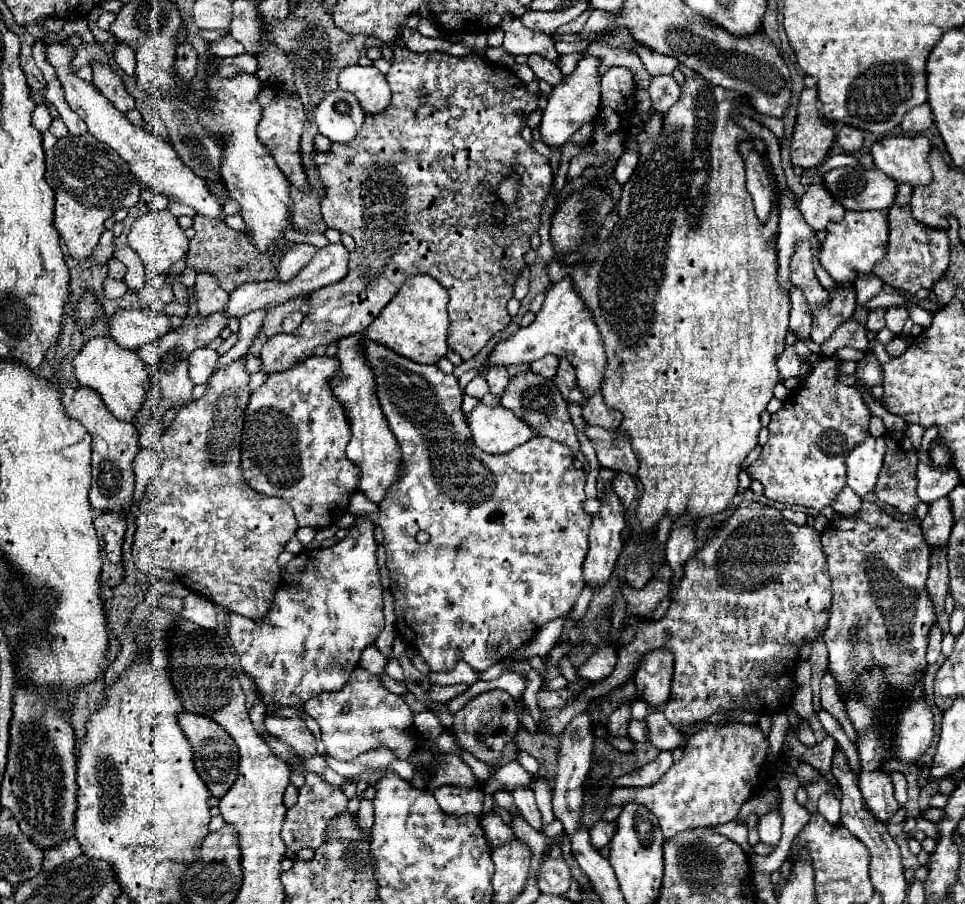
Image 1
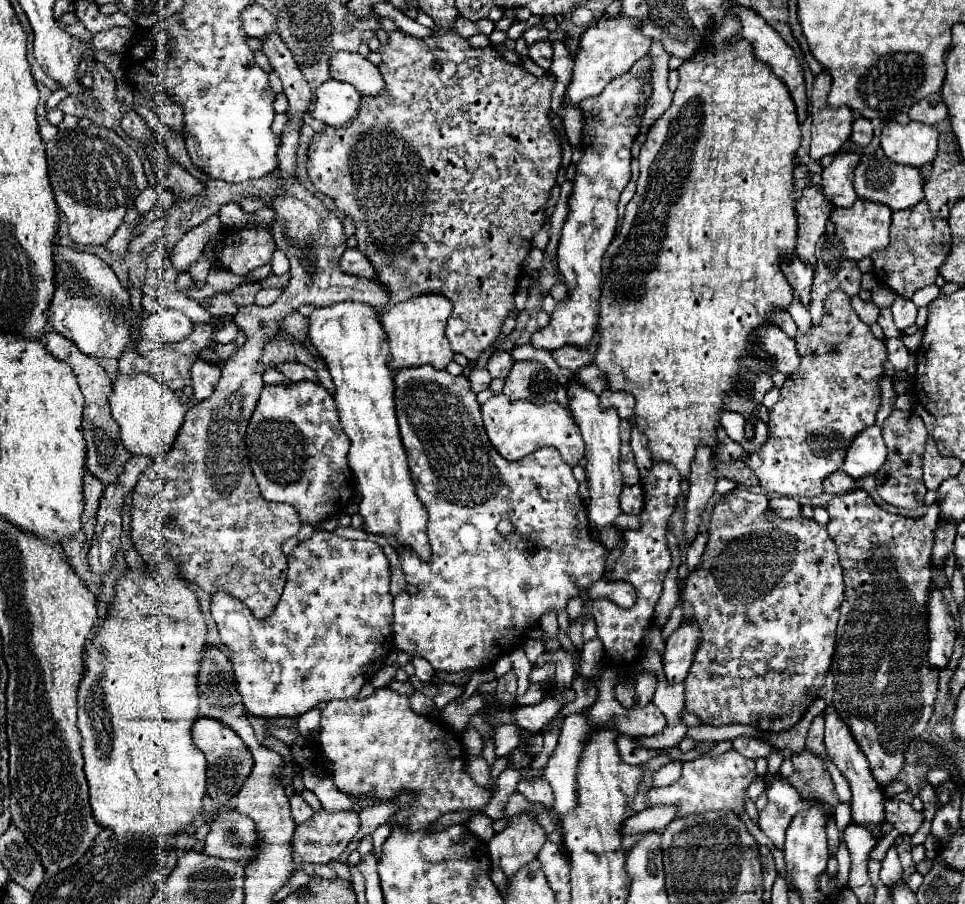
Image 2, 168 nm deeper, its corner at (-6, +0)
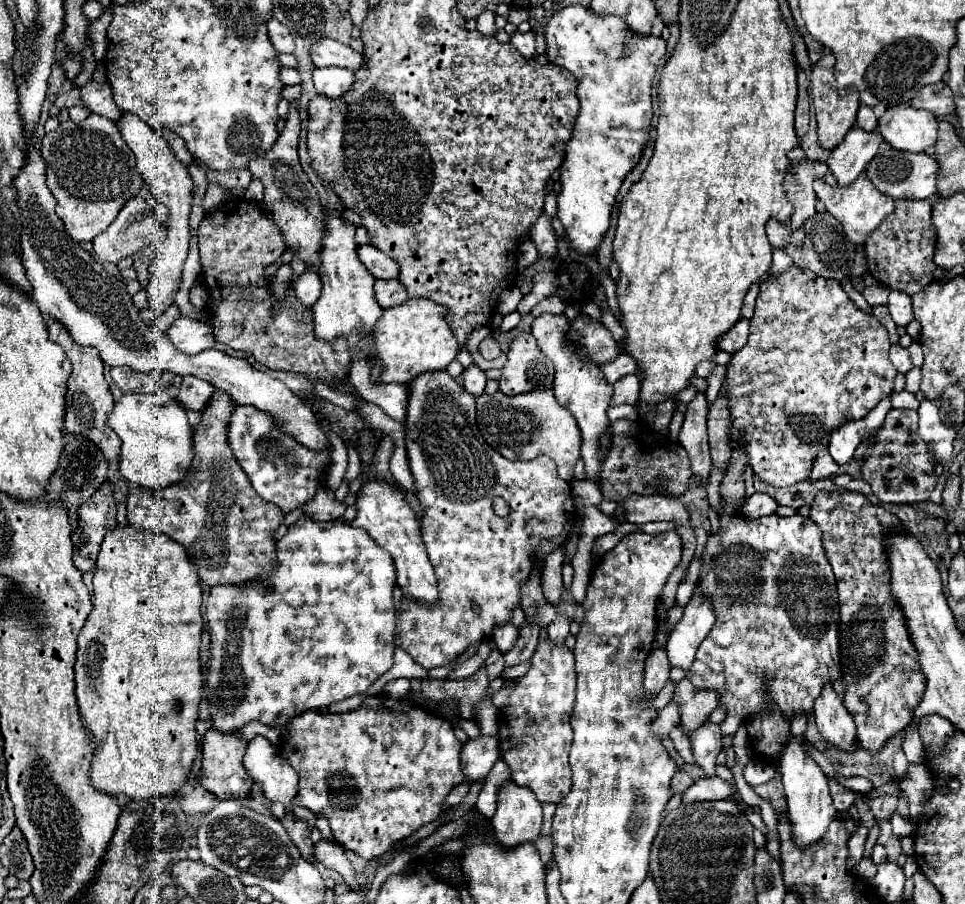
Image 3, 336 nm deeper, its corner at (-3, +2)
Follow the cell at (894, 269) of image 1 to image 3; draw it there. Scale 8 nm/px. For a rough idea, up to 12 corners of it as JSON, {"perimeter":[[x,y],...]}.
{"perimeter":[[897,201],[865,239],[869,273],[915,295],[933,281],[931,201]]}

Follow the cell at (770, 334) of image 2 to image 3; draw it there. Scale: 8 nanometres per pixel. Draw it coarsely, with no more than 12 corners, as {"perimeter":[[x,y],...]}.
{"perimeter":[[741,319],[717,349],[733,355],[745,345],[749,321]]}

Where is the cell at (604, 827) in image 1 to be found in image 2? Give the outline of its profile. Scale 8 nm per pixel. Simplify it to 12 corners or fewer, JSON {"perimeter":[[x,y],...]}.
{"perimeter":[[652,807],[624,821],[622,835],[662,831],[676,811]]}

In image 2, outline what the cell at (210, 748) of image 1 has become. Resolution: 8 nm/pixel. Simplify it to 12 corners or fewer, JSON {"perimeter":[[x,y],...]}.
{"perimeter":[[200,717],[192,739],[208,761],[208,795],[226,803],[252,771],[230,727]]}

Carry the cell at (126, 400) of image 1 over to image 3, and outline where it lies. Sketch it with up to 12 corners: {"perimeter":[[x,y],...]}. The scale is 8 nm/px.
{"perimeter":[[167,391],[125,393],[107,425],[119,473],[141,487],[183,481],[193,427]]}

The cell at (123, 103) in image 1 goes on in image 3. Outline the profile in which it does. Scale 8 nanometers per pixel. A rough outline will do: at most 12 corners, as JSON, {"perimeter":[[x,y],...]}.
{"perimeter":[[125,113],[119,131],[150,194],[169,209],[149,266],[147,307],[175,301],[193,181],[167,141]]}

